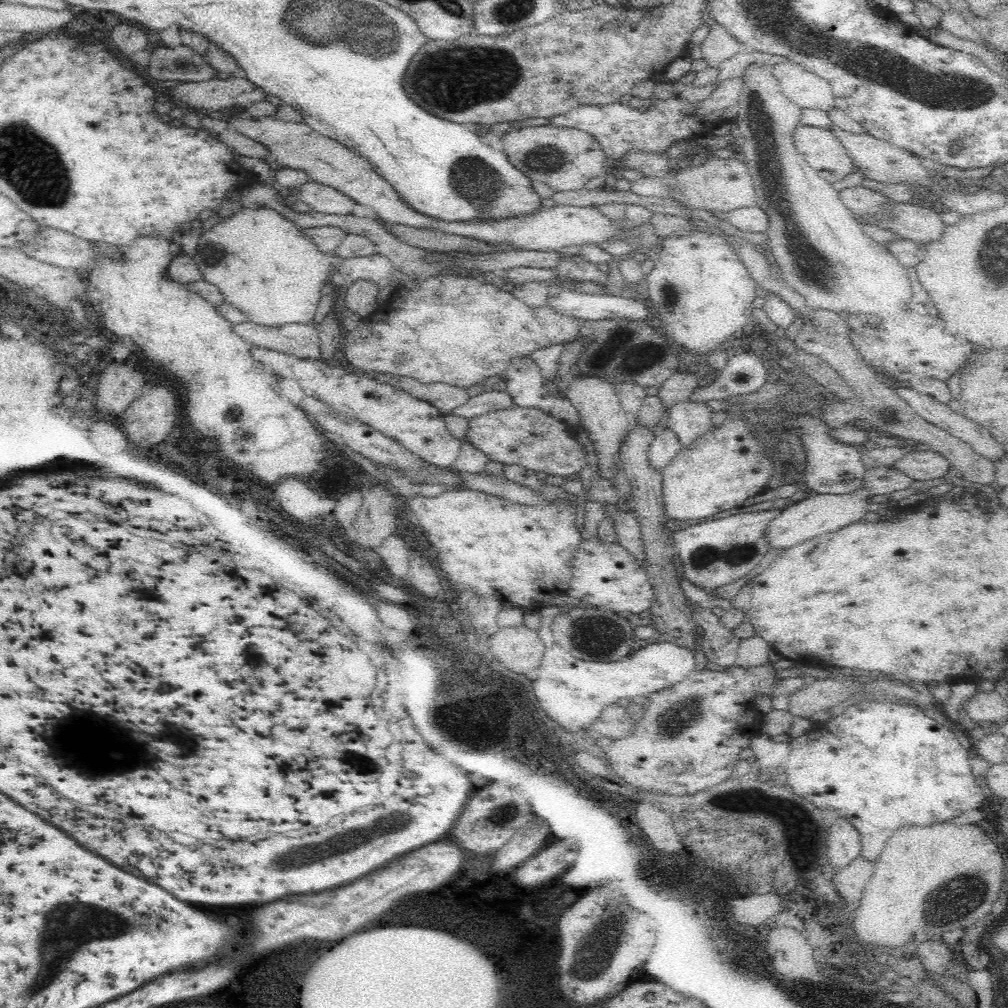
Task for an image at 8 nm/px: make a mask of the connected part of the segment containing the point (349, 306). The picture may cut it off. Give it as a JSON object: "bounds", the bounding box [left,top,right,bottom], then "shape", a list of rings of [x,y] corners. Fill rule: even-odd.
{"bounds":[345,279,378,319],"shape":[[[365,279],[354,280],[347,287],[345,300],[346,313],[356,313],[367,319],[378,308],[378,285]]]}

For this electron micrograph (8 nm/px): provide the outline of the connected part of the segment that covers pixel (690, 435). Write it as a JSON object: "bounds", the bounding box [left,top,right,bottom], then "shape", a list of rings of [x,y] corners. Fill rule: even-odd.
{"bounds":[663,399,713,448],"shape":[[[687,399],[668,406],[663,412],[667,409],[669,420],[665,426],[674,431],[682,444],[681,448],[708,434],[708,430],[713,426],[711,422],[713,412],[704,402]]]}

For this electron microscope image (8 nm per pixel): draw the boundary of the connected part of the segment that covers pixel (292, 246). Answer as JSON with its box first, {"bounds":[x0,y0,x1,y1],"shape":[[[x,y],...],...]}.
{"bounds":[193,206,344,326],"shape":[[[242,206],[235,215],[220,219],[211,229],[200,234],[193,259],[206,282],[215,284],[222,293],[223,302],[246,313],[247,320],[262,326],[282,324],[310,324],[320,302],[320,290],[331,270],[338,272],[344,258],[331,252],[320,252],[317,246],[301,232],[294,219],[284,218],[271,208]]]}

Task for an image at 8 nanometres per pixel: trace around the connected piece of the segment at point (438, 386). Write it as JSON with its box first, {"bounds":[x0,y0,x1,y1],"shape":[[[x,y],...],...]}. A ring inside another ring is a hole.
{"bounds":[393,379,473,413],"shape":[[[396,379],[393,385],[396,388],[405,390],[409,395],[428,401],[441,413],[446,413],[453,408],[458,408],[458,406],[464,404],[473,393],[467,389],[452,386],[444,382],[422,384],[414,379],[409,381]],[[402,386],[404,386],[404,388],[402,388]]]}

